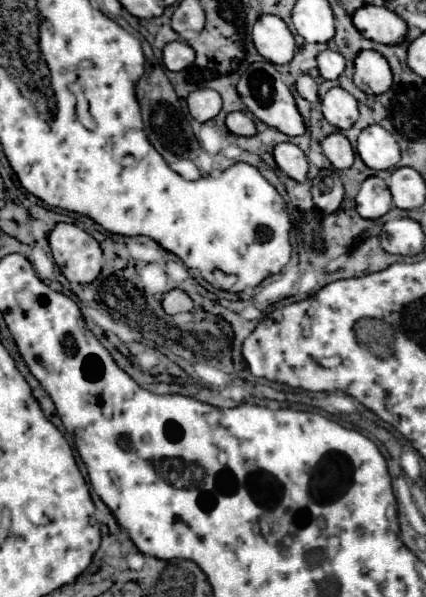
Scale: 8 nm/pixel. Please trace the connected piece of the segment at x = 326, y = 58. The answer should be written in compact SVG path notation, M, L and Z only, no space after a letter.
M323 50L317 56L317 68L321 72L321 78L337 80L339 74L345 70L345 58L335 50Z

